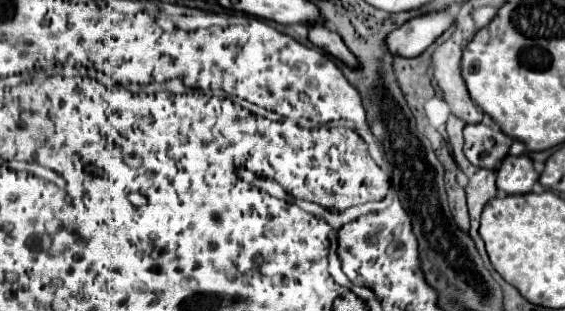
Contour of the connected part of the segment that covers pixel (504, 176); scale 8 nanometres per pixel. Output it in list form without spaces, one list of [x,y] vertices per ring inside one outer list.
[[[508,155],[498,169],[496,181],[498,189],[504,189],[508,195],[522,195],[532,191],[532,185],[538,181],[538,173],[528,155]]]

